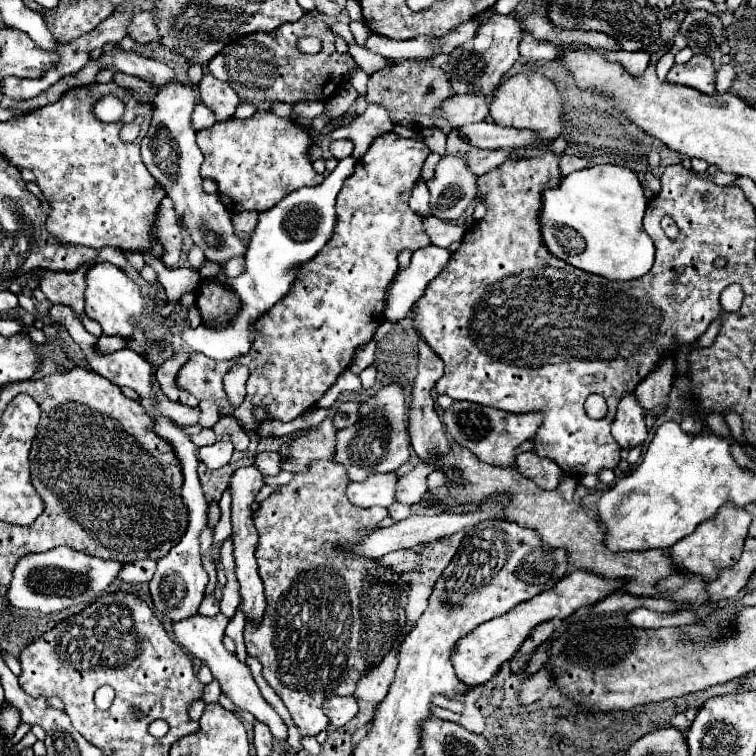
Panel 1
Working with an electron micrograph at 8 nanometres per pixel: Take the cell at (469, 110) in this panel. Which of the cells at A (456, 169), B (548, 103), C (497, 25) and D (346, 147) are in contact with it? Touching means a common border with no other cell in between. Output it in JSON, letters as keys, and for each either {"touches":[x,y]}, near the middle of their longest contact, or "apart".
{"A":"apart","B":{"touches":[489,108]},"C":{"touches":[472,93]},"D":"apart"}

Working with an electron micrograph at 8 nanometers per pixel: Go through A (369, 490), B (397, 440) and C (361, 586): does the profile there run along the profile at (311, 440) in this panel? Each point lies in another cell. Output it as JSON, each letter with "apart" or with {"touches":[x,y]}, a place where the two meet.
{"A":"apart","B":{"touches":[335,444]},"C":{"touches":[312,461]}}

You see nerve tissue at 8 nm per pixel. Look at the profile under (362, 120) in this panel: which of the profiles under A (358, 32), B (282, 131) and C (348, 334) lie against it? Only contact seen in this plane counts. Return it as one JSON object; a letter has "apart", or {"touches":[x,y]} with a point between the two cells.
{"A":"apart","B":"apart","C":{"touches":[372,142]}}

